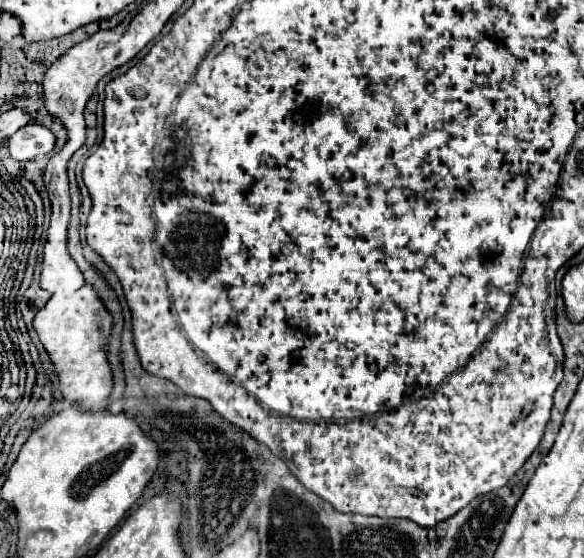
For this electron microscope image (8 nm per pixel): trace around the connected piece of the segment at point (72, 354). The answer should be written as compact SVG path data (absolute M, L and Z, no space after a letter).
M84 284L76 291L50 292L50 300L34 318L34 328L38 330L40 340L52 358L54 370L60 376L62 396L70 402L78 402L84 410L102 410L106 408L114 388L114 374L108 362L108 344L114 320L90 284Z

